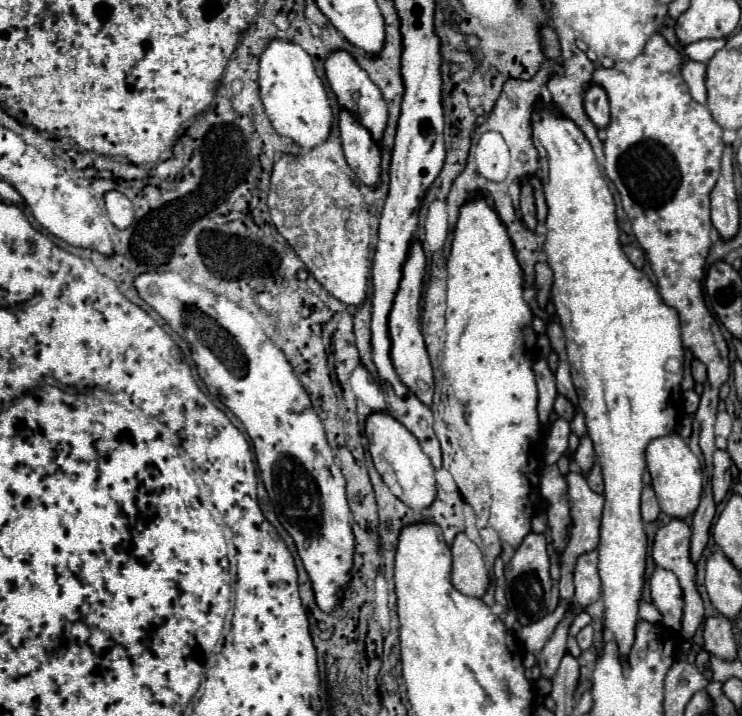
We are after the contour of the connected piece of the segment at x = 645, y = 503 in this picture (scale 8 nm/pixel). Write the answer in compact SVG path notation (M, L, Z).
M644 486L642 490L642 520L644 522L654 522L660 514L658 502L656 502L656 494L652 490L652 486Z

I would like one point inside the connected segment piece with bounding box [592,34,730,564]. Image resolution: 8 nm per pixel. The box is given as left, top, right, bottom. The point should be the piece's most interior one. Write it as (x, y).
(663, 150)

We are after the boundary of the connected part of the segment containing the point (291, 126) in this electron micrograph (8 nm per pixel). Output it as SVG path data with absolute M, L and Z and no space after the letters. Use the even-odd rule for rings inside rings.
M272 40L260 56L260 94L266 114L280 136L292 138L302 148L314 148L330 136L332 110L322 80L314 70L310 54L284 40Z

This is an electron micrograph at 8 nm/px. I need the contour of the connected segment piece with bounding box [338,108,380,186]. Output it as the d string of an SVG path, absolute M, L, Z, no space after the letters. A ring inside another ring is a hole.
M346 108L340 112L340 140L344 146L344 156L358 178L374 186L380 176L380 148L368 128L364 128Z

